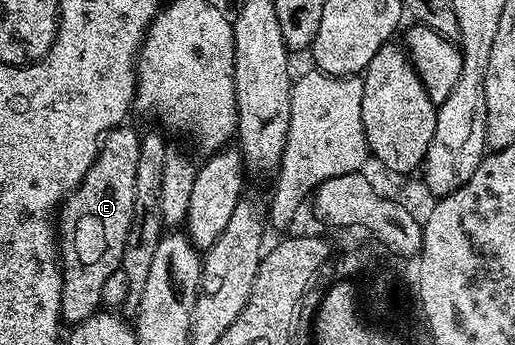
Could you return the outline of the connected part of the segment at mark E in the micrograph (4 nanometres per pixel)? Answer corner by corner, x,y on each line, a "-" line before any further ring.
128,126
111,129
103,137
93,166
63,201
57,213
57,247
63,269
61,320
74,326
100,311
105,278
120,271
122,250
133,222
133,186
137,186
140,133

